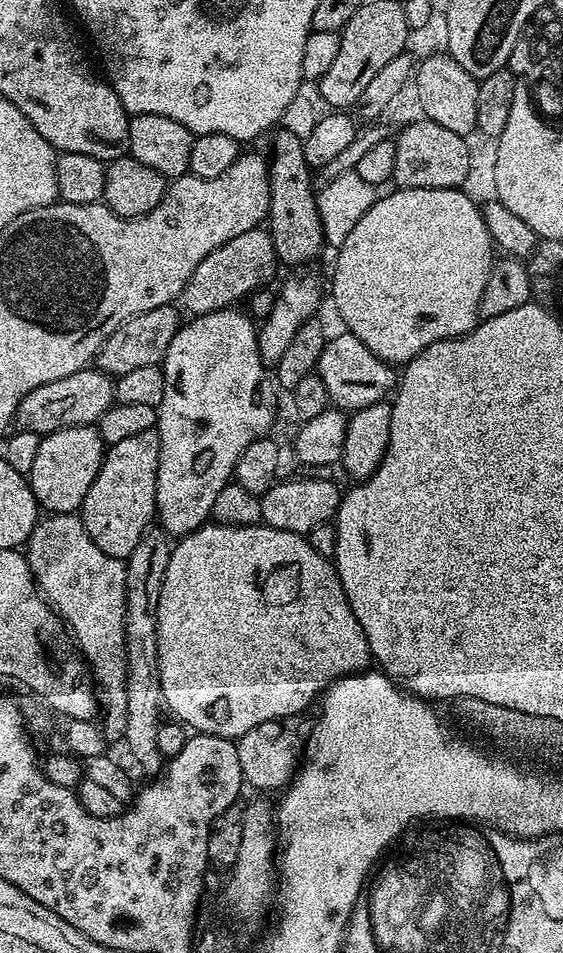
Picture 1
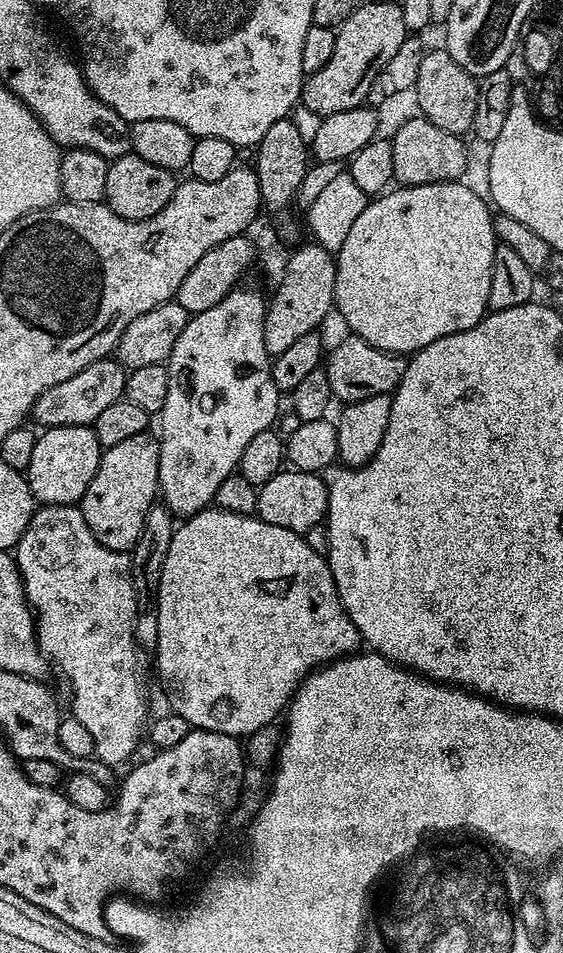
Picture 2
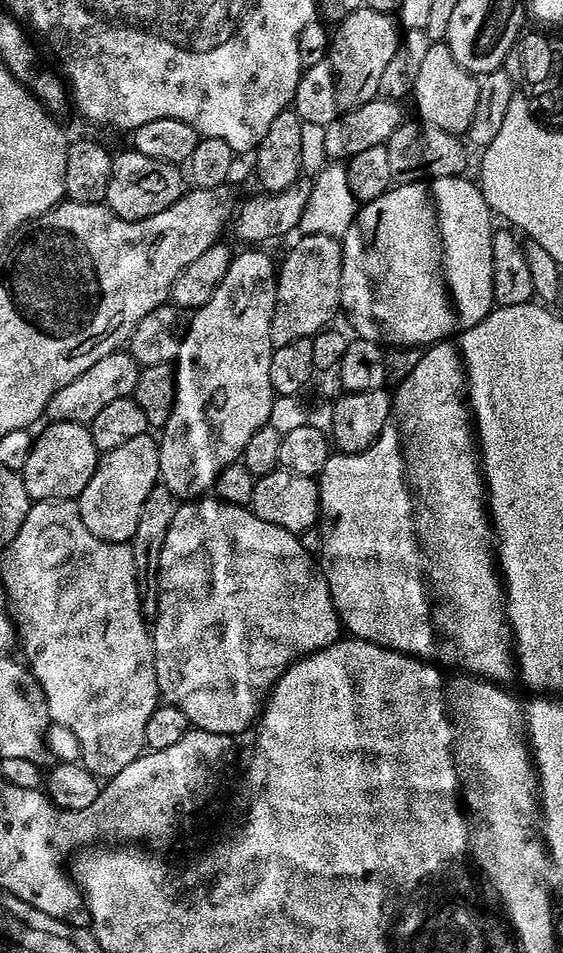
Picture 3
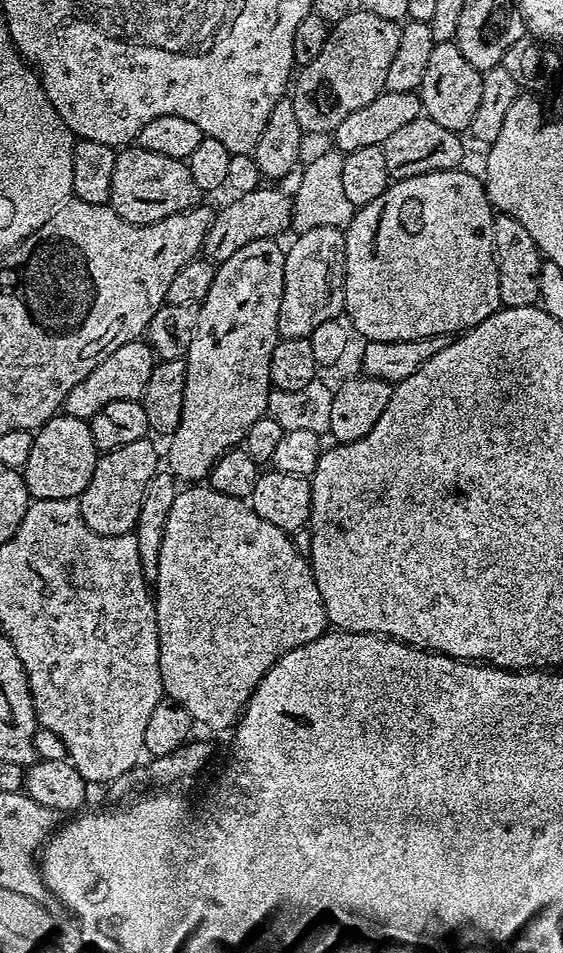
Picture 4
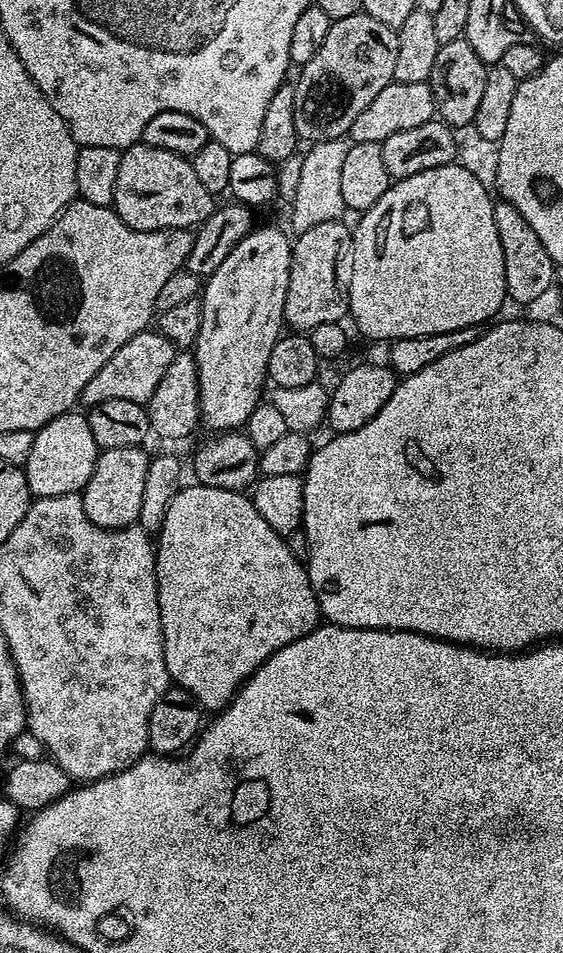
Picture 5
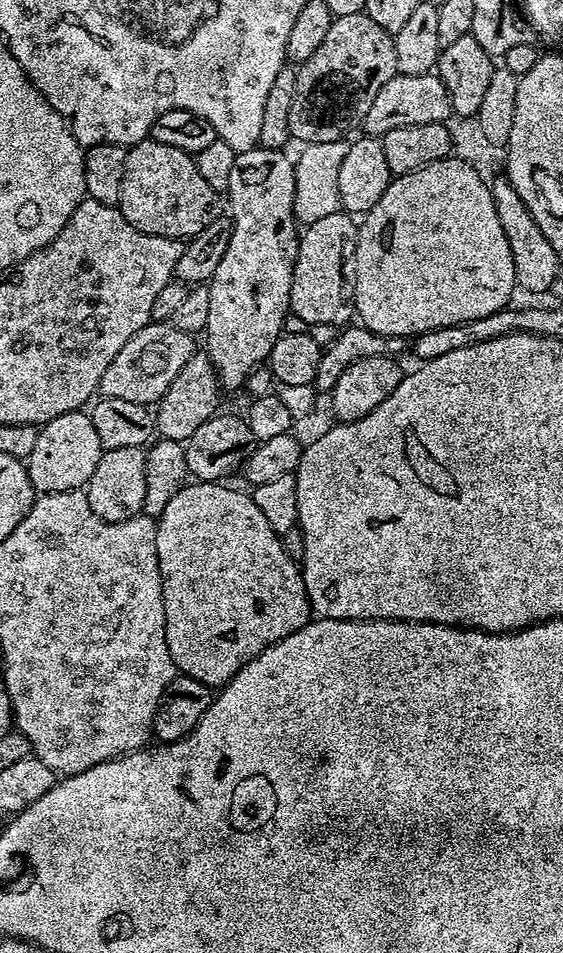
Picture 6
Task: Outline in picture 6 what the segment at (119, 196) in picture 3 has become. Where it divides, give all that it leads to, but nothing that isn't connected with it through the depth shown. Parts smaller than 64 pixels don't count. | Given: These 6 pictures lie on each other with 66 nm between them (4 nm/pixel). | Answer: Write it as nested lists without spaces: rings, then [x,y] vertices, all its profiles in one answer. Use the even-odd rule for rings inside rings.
[[[149,138],[128,148],[118,207],[126,222],[140,232],[175,240],[194,237],[217,215],[216,200],[218,193],[198,174],[195,159],[178,146],[162,146]]]

